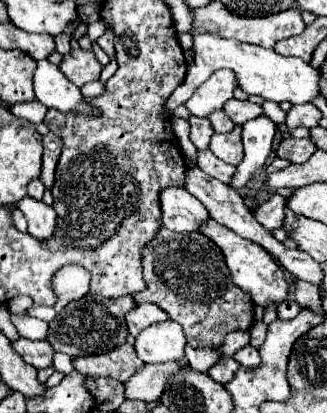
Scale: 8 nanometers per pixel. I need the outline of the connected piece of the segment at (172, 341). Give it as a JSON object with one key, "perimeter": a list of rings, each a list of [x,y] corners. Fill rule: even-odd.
{"perimeter":[[[163,321],[149,325],[135,337],[135,353],[143,363],[181,361],[185,357],[185,333],[179,323]]]}

